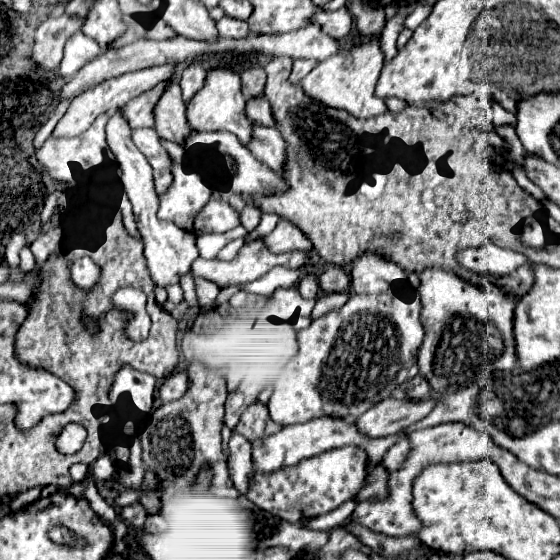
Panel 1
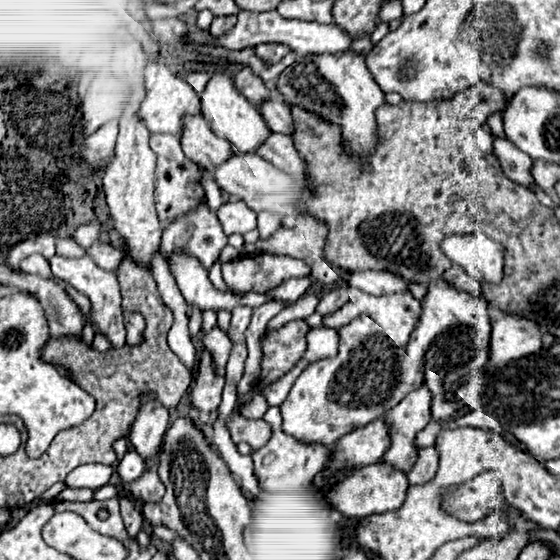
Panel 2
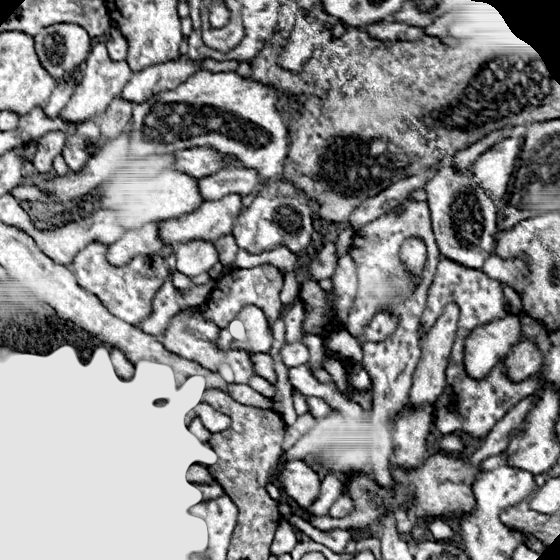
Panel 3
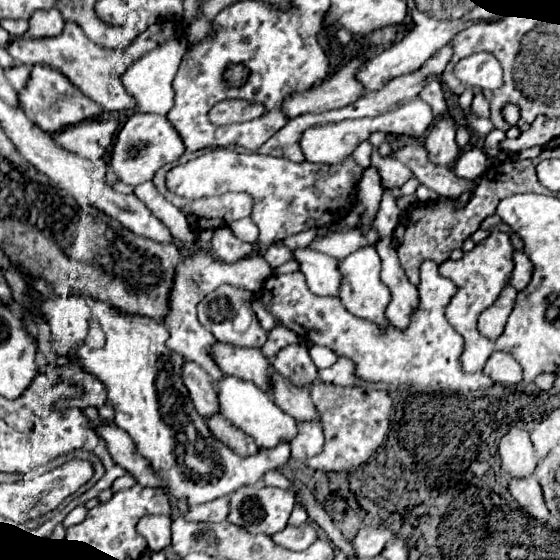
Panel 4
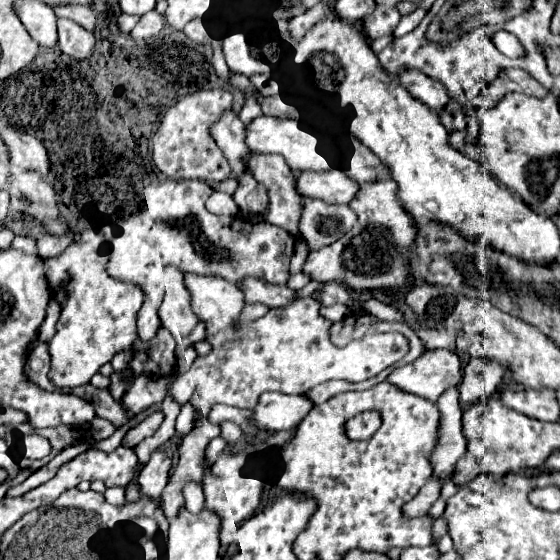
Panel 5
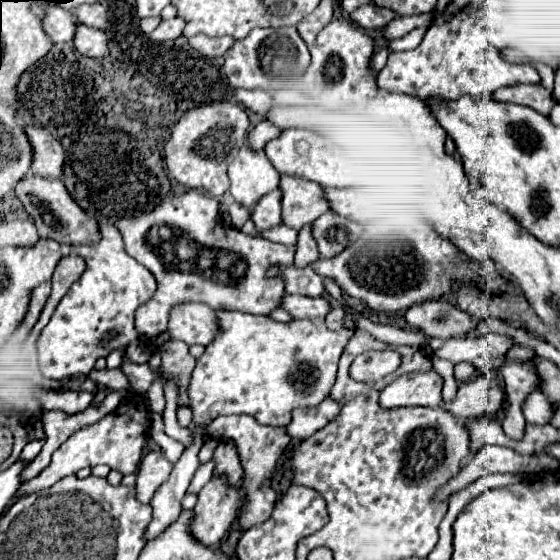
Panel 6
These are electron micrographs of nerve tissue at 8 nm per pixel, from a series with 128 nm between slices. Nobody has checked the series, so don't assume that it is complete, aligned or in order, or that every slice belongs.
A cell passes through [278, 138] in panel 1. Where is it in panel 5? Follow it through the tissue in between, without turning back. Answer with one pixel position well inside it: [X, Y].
[377, 255]

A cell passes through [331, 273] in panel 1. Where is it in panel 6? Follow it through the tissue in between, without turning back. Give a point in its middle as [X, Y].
[335, 321]

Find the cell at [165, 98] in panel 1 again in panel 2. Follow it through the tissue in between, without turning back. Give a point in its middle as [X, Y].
[199, 143]

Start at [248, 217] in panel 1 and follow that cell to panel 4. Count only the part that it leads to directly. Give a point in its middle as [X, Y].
[278, 337]

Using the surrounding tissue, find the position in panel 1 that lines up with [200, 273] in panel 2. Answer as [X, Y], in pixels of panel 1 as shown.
[191, 263]

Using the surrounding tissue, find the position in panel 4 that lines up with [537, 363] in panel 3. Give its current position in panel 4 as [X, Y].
[221, 16]

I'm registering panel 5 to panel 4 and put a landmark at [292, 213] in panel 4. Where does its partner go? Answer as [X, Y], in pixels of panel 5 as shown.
[279, 338]

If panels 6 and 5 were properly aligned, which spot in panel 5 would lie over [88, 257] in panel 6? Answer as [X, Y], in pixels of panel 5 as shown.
[91, 267]

